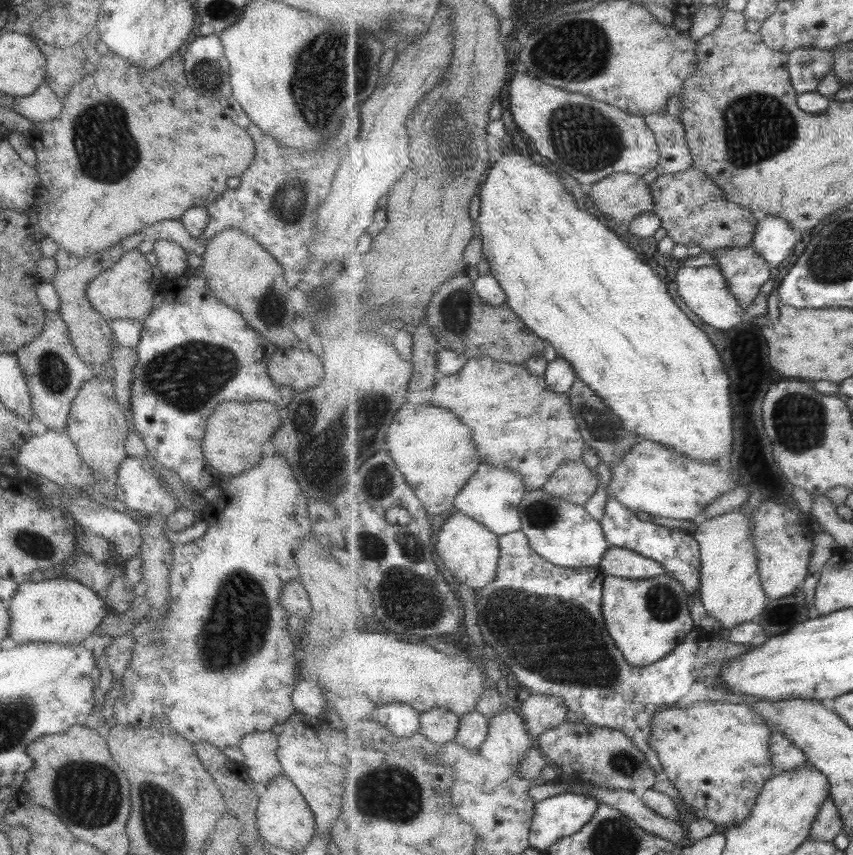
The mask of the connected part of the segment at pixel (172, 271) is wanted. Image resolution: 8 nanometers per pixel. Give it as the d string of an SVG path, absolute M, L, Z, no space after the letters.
M154 240L152 250L157 257L156 266L165 278L183 279L183 272L188 267L188 254L179 244L175 244L171 240Z

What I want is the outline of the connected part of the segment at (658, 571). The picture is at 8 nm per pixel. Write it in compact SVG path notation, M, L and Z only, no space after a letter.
M617 546L609 547L600 567L606 575L625 579L652 579L667 573L666 568L663 564L659 564L659 561Z

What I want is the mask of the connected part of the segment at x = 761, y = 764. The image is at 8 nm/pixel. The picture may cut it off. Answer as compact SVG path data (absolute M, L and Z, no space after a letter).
M708 698L688 707L678 703L665 705L653 715L651 728L653 730L648 739L651 749L657 752L663 772L677 787L696 818L708 819L725 826L743 823L749 818L765 784L774 774L774 761L771 755L773 732L767 720L753 706L715 702Z

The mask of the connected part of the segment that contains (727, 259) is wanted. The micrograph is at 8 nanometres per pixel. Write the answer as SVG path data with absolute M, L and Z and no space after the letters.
M749 245L747 248L717 248L711 250L716 257L722 274L726 277L729 289L743 303L743 310L747 310L746 305L753 304L753 300L762 292L762 287L771 278L772 266L767 263L757 252L755 246Z

